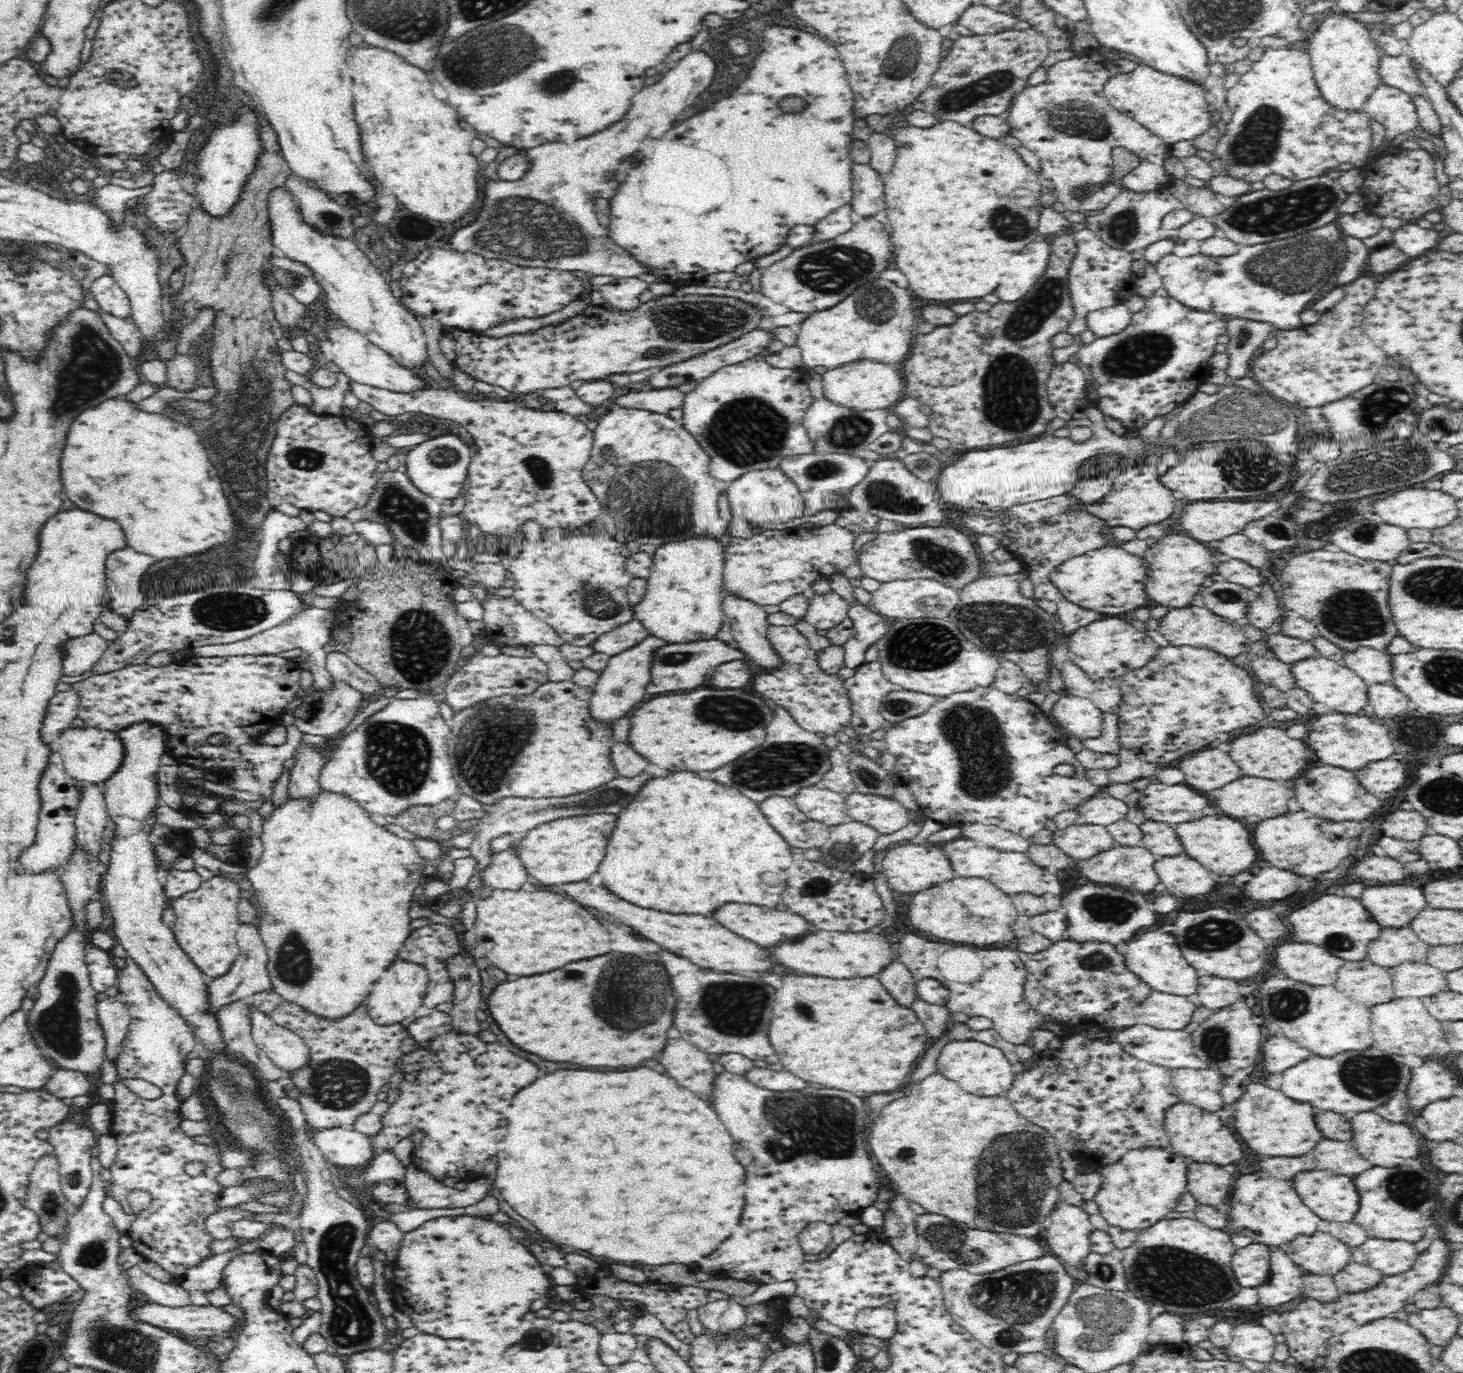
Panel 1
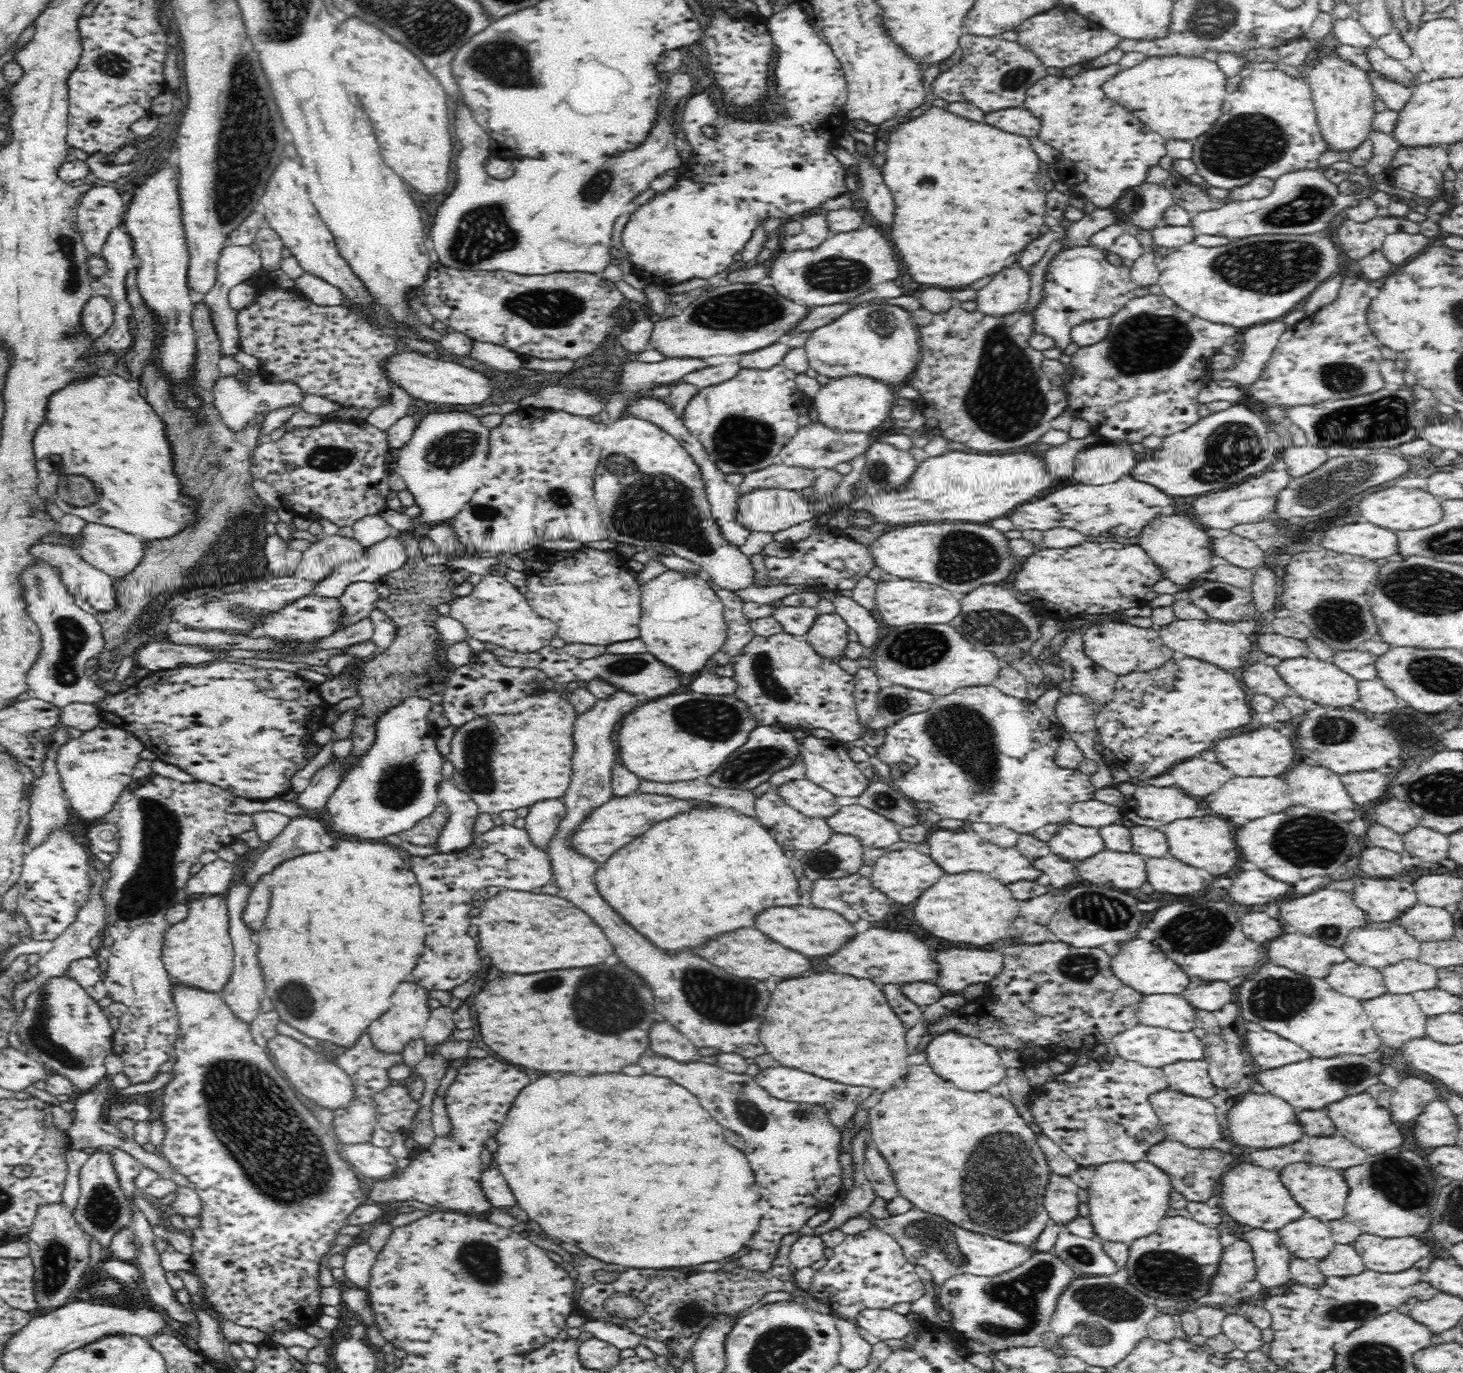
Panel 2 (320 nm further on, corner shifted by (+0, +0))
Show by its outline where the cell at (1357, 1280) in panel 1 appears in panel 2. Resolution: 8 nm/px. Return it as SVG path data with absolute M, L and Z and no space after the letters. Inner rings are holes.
M1336 1244L1336 1248L1324 1260L1316 1263L1324 1277L1354 1276L1366 1270L1363 1259L1350 1244Z

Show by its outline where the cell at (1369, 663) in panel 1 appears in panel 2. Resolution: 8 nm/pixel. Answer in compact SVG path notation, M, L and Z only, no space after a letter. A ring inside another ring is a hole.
M1361 649L1335 651L1330 660L1344 672L1351 674L1357 681L1367 681L1378 677L1378 669L1376 669L1378 657L1378 655Z

